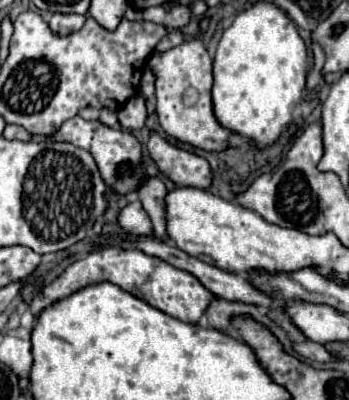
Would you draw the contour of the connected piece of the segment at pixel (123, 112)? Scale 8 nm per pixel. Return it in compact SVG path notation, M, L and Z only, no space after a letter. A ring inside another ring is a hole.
M138 94L130 98L120 110L118 110L118 120L124 130L136 130L142 128L146 122L146 104L144 98Z

